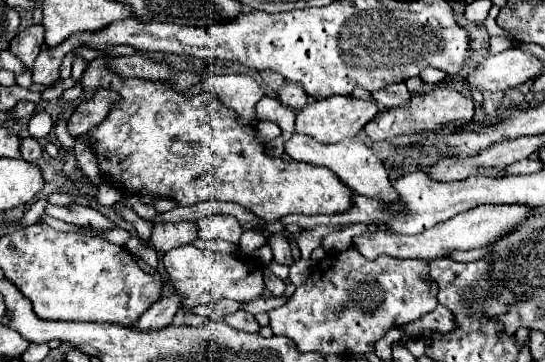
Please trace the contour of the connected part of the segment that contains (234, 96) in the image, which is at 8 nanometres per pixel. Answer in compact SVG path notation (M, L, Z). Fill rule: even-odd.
M211 74L202 82L184 91L187 97L198 95L207 90L213 90L218 99L232 109L236 115L242 115L240 125L256 125L256 109L254 105L264 95L258 83L246 75L216 75Z

